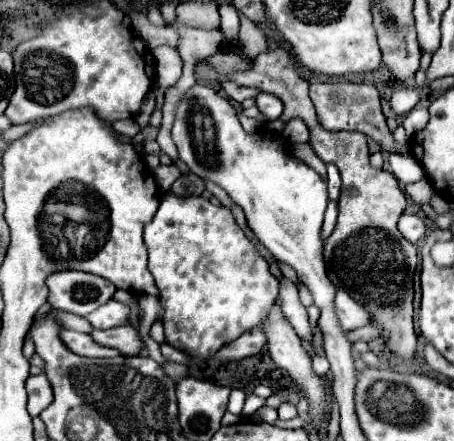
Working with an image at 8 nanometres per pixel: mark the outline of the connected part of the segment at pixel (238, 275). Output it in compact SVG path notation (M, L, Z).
M168 191L154 219L144 227L144 241L150 255L150 273L156 279L164 307L166 343L192 357L206 359L228 341L258 327L278 297L278 279L270 273L266 259L258 253L254 243L238 227L228 207L216 207L204 197L176 197Z

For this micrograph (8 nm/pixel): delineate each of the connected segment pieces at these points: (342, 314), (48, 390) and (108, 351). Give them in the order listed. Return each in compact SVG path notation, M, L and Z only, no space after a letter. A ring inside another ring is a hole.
M344 289L336 291L334 311L336 311L338 321L340 321L344 331L352 331L352 329L364 327L364 325L368 325L372 321L368 317L368 311L362 305L356 305L356 301L352 301L352 297L348 297L348 293Z
M40 373L36 377L28 377L26 391L28 391L28 413L30 413L30 417L40 415L52 403L52 385L44 373Z
M70 329L62 331L62 341L68 345L68 349L72 349L74 353L84 355L84 357L116 357L116 355L120 355L120 351L96 343L90 335L70 331Z

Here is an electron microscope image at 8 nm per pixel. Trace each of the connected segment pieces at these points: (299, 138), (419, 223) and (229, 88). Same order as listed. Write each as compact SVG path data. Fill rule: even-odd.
M290 119L284 127L284 137L290 139L290 143L308 143L308 127L302 119Z
M406 213L398 221L398 229L412 243L418 243L418 239L424 237L424 233L426 233L424 221L418 215L406 215Z
M226 81L222 83L222 89L226 91L226 95L238 103L242 103L244 99L250 99L250 97L256 97L260 93L260 89L254 89L254 87L240 87L232 81Z

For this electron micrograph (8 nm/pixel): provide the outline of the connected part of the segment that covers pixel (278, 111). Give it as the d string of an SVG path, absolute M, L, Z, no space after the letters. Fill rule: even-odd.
M260 93L256 97L256 107L264 115L266 121L276 121L282 115L282 109L284 109L282 101L272 93Z

